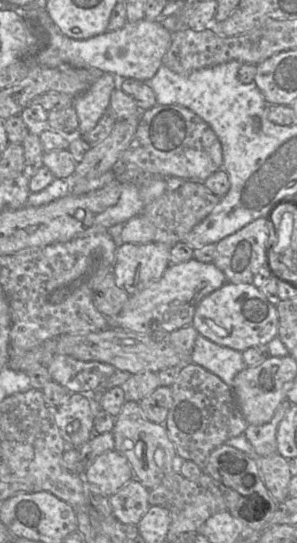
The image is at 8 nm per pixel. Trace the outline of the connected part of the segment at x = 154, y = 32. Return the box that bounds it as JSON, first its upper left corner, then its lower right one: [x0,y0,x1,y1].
[62,18,173,82]

